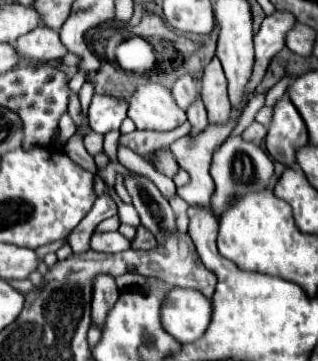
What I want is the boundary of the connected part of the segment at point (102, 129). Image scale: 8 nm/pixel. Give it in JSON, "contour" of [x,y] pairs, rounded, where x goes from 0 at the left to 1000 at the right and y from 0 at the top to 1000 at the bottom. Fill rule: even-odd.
{"contour":[[[299,263],[280,291],[280,352],[299,368],[336,368],[374,357],[393,324],[399,324],[399,285],[387,274]]]}

